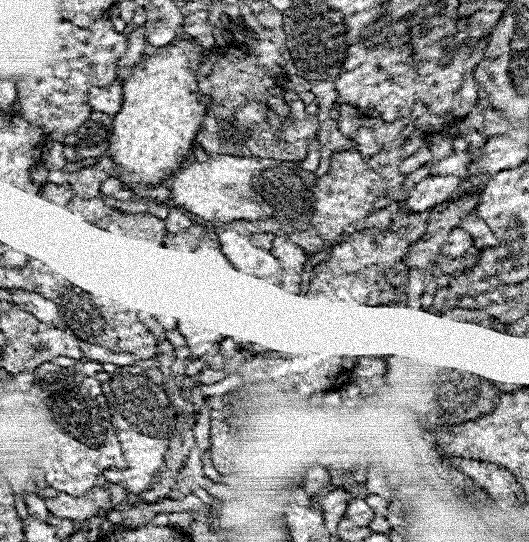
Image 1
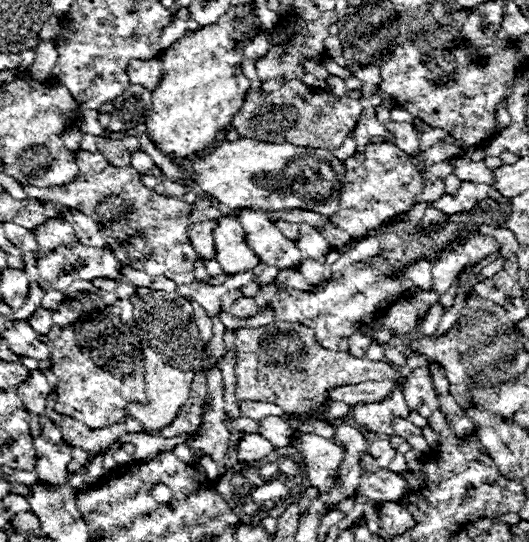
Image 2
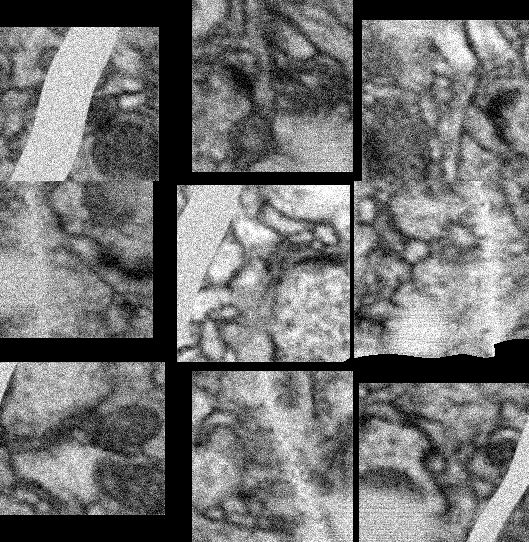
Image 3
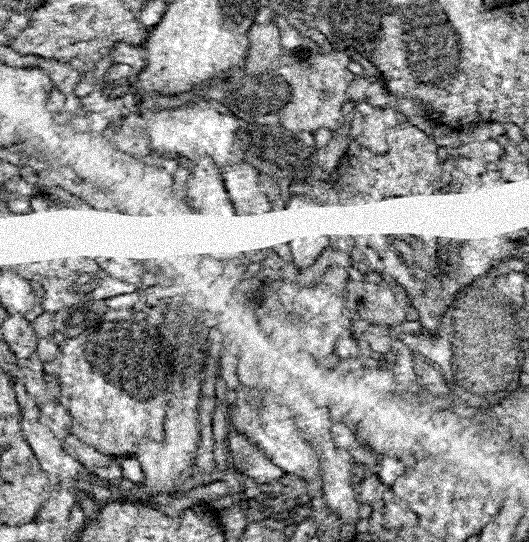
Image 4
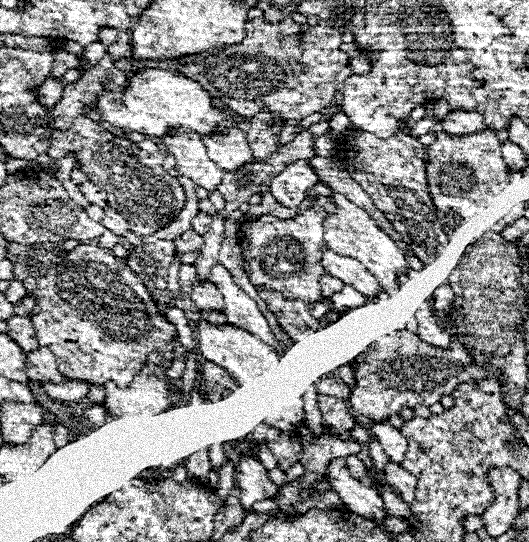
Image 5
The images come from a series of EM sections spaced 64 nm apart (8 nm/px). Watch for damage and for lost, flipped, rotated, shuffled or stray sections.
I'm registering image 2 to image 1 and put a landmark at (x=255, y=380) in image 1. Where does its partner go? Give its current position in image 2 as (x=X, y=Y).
(x=287, y=317)

